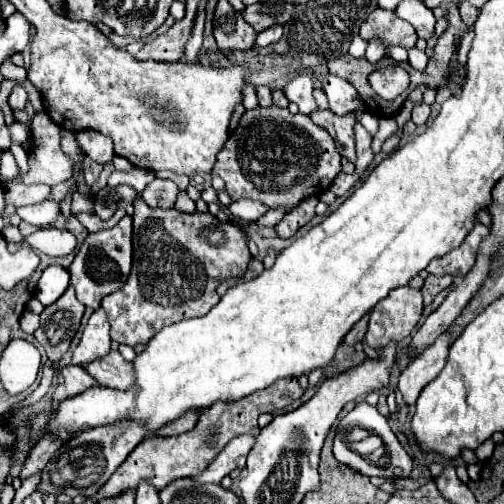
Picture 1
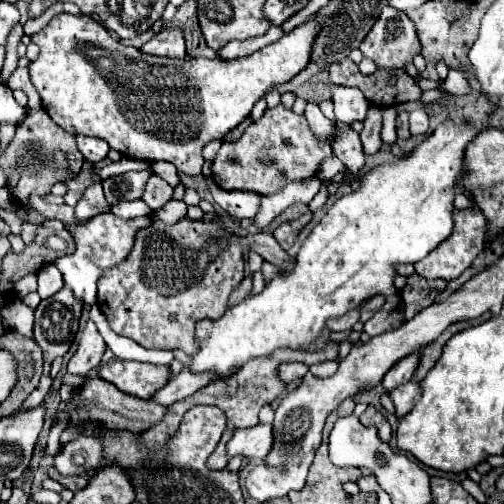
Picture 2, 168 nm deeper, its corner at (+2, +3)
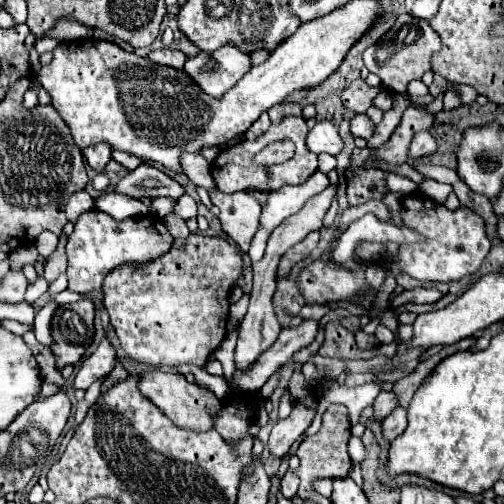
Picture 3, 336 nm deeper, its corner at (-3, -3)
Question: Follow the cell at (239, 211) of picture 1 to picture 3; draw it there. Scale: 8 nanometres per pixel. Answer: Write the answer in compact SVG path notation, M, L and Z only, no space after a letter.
M183 154L183 170L191 178L193 184L197 184L205 190L215 188L215 180L209 174L211 172L209 164L201 154Z

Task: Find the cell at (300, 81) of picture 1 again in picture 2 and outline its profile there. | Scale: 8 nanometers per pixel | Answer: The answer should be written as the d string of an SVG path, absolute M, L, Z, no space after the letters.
M308 102L304 116L306 116L308 124L310 124L310 130L314 130L314 136L316 136L318 140L330 142L330 140L334 138L334 134L336 134L336 122L328 120L328 118L320 112L318 104Z

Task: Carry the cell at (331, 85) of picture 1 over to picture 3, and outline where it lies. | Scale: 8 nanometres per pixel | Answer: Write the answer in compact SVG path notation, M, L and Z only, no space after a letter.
M355 114L355 116L351 118L351 134L353 134L353 136L361 136L361 138L367 140L367 138L371 138L373 130L375 130L375 126L373 126L373 122L369 120L367 114Z

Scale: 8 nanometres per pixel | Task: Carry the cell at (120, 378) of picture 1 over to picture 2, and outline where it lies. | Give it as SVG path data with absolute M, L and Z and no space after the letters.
M112 360L98 370L98 376L102 380L112 382L116 388L120 388L126 394L148 400L150 396L154 396L158 388L166 386L170 368L156 366L156 364L144 364L144 362Z

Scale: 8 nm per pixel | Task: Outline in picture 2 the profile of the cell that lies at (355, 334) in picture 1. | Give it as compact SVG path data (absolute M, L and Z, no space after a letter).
M372 296L366 304L364 304L364 308L362 308L362 316L360 316L360 320L362 322L366 322L378 308L382 308L382 304L386 302L386 298L384 296Z

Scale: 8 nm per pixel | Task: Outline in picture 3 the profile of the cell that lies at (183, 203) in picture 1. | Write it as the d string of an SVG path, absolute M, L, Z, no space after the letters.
M167 214L167 216L163 218L163 222L165 222L165 226L167 226L167 230L171 232L173 238L187 238L189 228L187 228L187 224L185 224L185 220L183 220L181 216L177 216L177 214Z

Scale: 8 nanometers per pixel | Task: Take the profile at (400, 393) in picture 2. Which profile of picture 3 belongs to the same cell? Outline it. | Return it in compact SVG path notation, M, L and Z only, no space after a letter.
M397 406L385 420L383 420L383 434L387 440L397 438L399 434L403 434L403 430L407 428L407 408Z

